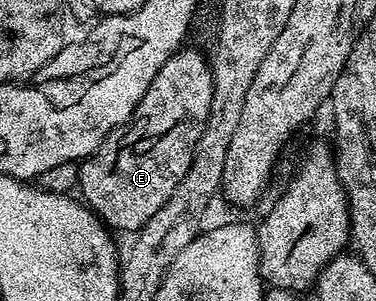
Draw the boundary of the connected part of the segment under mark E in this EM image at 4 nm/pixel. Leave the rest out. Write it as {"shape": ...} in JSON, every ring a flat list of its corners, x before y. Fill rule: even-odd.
{"shape":[[186,52,173,53,166,60,160,71,156,71,148,91,144,91,124,128,111,133,89,159,81,162,77,186,82,191,81,200,111,230,141,229,144,223,148,223,148,219,152,219,152,215,156,215,156,211,160,211,160,207,164,207,164,203,168,203,168,195,172,195,176,183,188,175,194,148,208,123,214,80,210,74,210,61,198,53]]}

